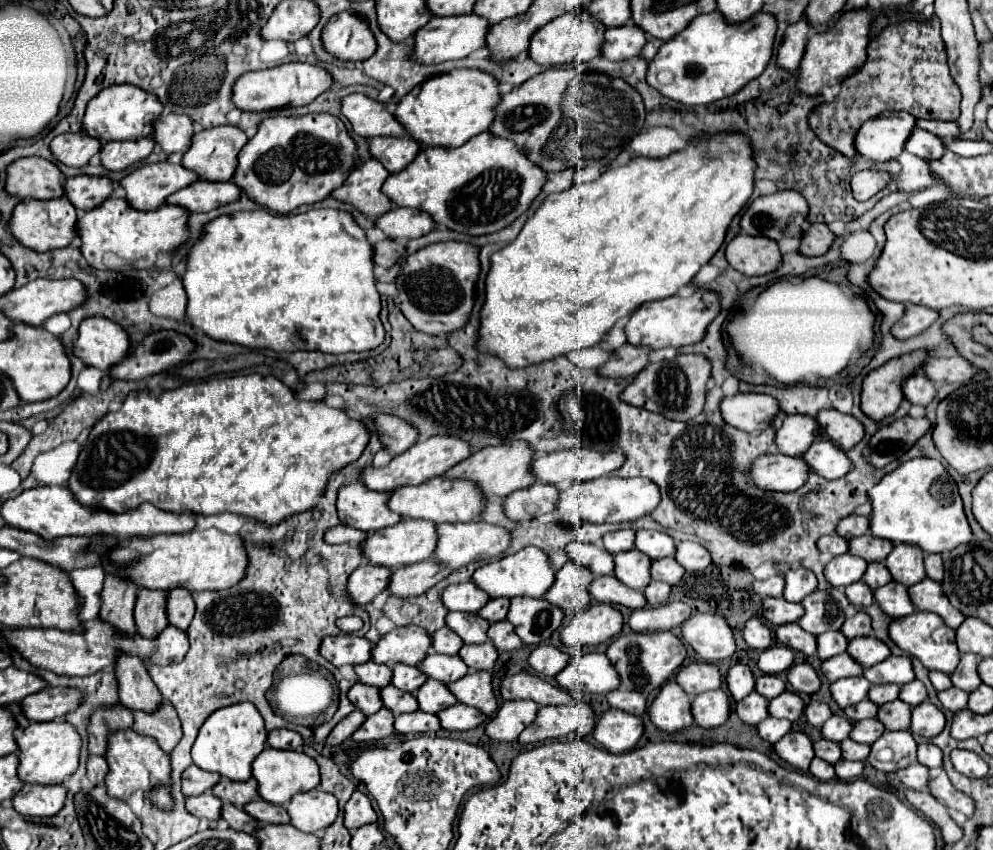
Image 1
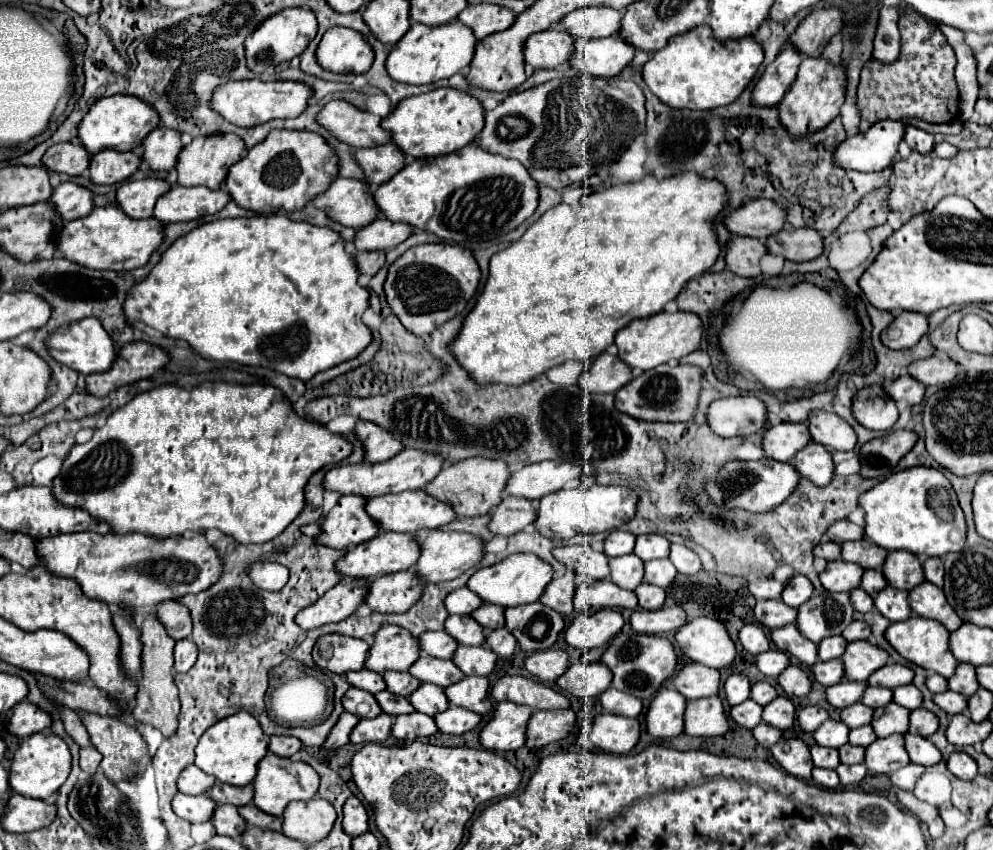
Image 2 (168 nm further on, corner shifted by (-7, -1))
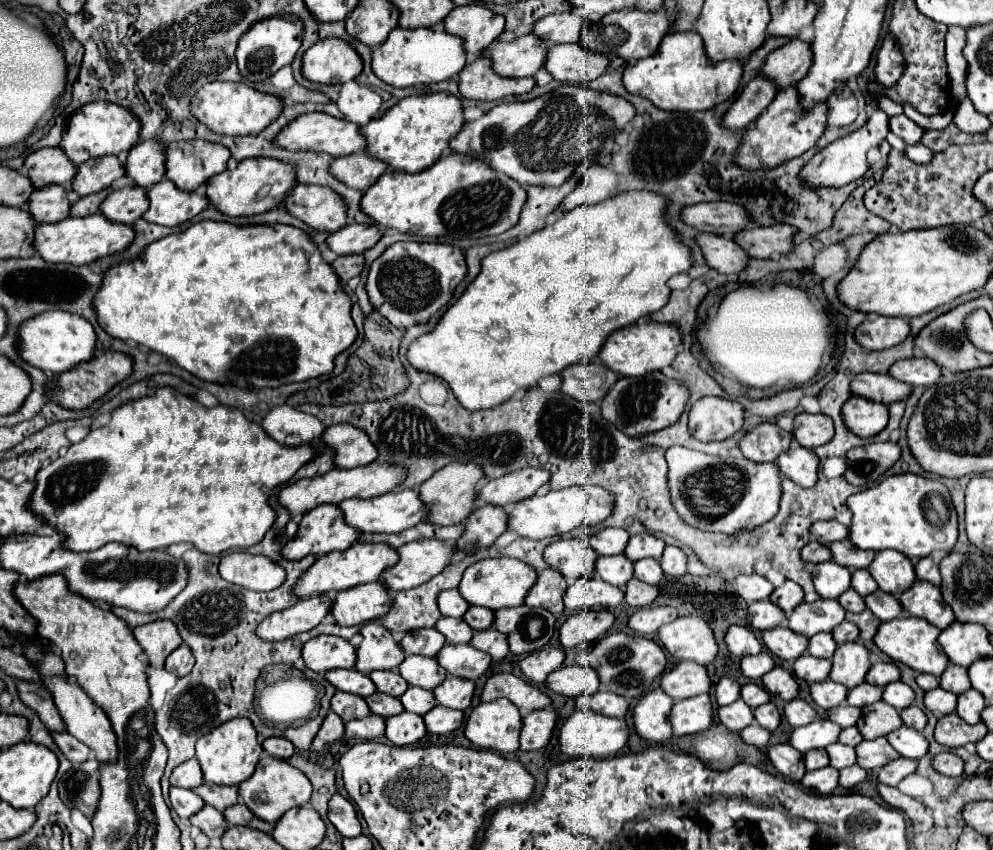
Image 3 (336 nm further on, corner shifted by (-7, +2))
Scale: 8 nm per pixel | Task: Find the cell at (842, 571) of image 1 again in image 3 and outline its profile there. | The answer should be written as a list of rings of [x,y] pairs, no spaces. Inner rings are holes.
[[[828,560],[828,562],[816,564],[812,578],[814,578],[814,588],[820,598],[838,598],[842,592],[850,588],[852,572],[836,564],[834,560]]]

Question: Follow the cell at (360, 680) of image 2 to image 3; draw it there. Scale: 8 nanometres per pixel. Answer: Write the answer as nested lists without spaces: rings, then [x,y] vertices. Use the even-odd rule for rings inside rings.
[[[330,670],[324,674],[324,678],[340,692],[348,692],[348,694],[358,694],[362,698],[366,698],[368,694],[376,692],[372,680],[368,680],[366,674],[360,674],[358,670]]]

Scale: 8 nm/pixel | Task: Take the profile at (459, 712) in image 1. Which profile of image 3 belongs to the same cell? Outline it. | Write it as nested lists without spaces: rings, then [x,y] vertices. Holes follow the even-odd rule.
[[[434,706],[430,712],[424,714],[424,724],[428,734],[448,734],[460,728],[464,722],[464,712],[450,710],[444,706]]]

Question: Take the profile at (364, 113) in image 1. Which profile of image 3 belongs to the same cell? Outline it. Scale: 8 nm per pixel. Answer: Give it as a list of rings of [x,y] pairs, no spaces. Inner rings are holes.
[[[312,112],[312,114],[302,114],[296,120],[292,120],[288,126],[284,126],[276,140],[272,140],[276,146],[292,152],[324,152],[334,158],[338,156],[348,156],[348,154],[358,154],[364,152],[364,136],[360,136],[360,126],[348,124],[346,120],[332,118],[328,114]]]

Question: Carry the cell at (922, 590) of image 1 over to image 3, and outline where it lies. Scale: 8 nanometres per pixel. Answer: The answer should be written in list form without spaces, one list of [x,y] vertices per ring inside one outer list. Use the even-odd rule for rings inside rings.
[[[916,580],[914,586],[900,596],[900,604],[910,616],[924,618],[930,624],[936,624],[936,628],[940,630],[948,628],[956,620],[952,608],[944,604],[940,596],[940,588],[922,580]]]

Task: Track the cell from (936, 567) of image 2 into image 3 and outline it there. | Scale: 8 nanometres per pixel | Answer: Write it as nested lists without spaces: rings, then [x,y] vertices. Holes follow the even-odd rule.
[[[930,556],[916,562],[916,576],[918,576],[918,580],[926,580],[926,582],[930,582],[934,586],[940,586],[938,564]]]

